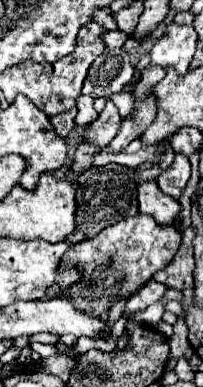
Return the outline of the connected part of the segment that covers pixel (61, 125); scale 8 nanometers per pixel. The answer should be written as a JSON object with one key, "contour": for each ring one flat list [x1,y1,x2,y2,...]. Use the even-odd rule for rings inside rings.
{"contour":[[77,108,75,110,67,110,67,112,63,112,63,114,57,114,55,118,51,118,51,124,53,124,53,128,57,130,57,134,59,136,63,136,63,138,67,138,69,136,69,132,73,130,73,126,75,126,75,114,77,114]]}

